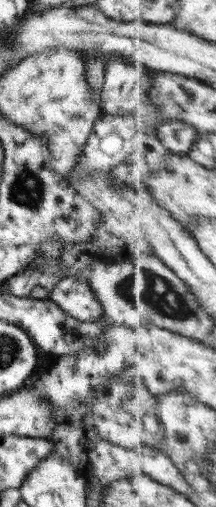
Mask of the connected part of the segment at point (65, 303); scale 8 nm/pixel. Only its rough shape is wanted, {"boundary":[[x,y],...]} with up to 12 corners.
{"boundary":[[63,277],[49,298],[81,323],[97,323],[103,307],[87,280]]}

